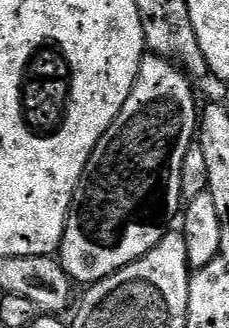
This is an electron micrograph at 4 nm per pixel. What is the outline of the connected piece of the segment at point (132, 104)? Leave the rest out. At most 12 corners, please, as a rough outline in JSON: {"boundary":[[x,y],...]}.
{"boundary":[[148,52],[88,155],[58,261],[101,282],[182,210],[189,75]]}

